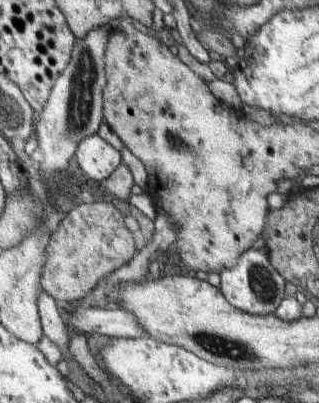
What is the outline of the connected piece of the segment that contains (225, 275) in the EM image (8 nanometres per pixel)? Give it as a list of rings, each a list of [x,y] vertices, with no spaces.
[[[265,248],[257,250],[248,249],[237,258],[237,264],[231,268],[223,268],[217,272],[219,276],[219,290],[225,301],[239,312],[253,314],[253,316],[265,316],[271,314],[280,307],[281,300],[285,298],[283,286],[284,278],[277,273],[269,259]]]

